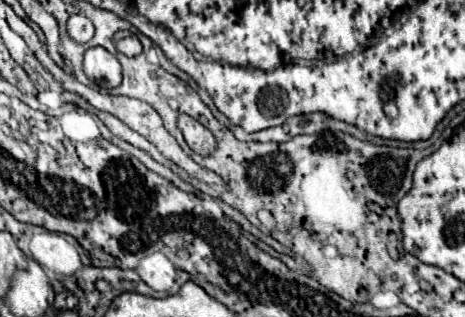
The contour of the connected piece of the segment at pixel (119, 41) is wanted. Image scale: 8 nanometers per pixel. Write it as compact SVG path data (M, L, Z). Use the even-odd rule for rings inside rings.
M118 30L114 34L114 46L116 46L118 52L122 52L126 56L138 56L142 52L140 40L132 32L128 32L128 30Z

